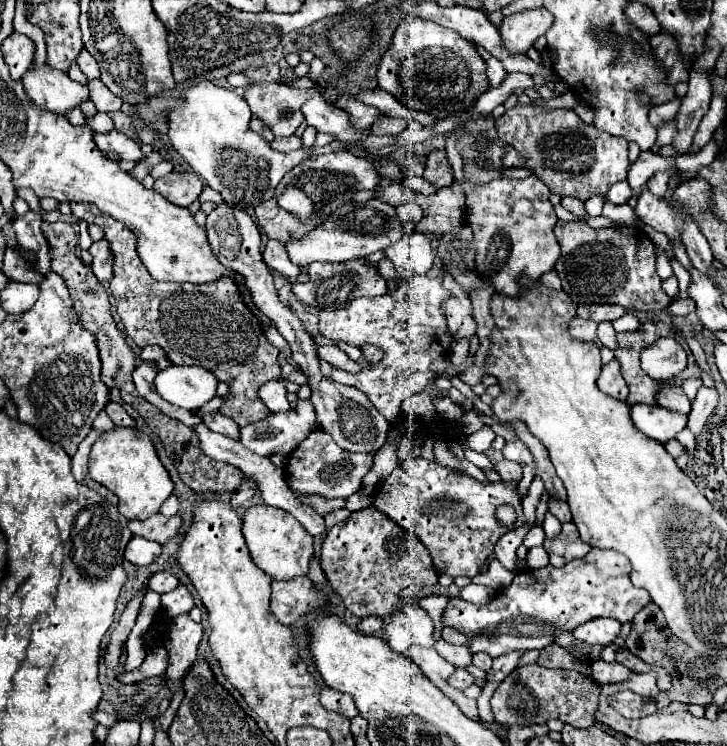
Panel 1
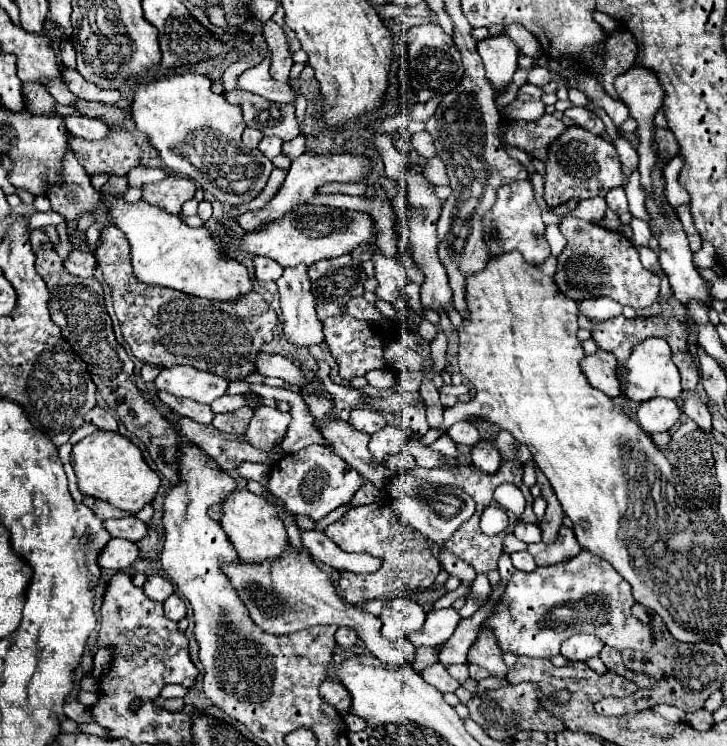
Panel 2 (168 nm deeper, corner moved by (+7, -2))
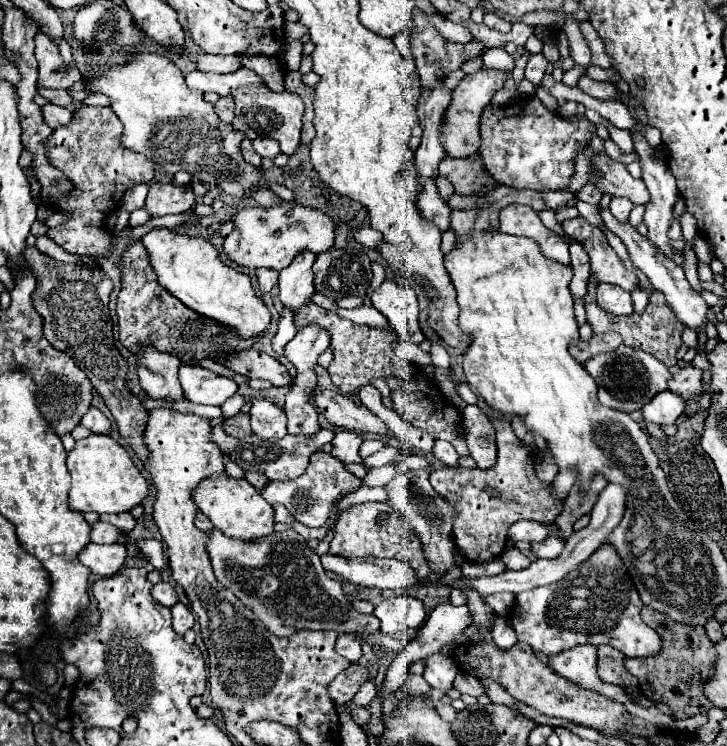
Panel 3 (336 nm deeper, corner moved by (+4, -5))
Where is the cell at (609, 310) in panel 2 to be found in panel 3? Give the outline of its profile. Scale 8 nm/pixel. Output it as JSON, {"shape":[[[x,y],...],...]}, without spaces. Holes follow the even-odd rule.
{"shape":[[[598,284],[596,302],[602,310],[616,314],[616,316],[628,316],[634,312],[630,294],[618,286],[612,286],[612,284]]]}

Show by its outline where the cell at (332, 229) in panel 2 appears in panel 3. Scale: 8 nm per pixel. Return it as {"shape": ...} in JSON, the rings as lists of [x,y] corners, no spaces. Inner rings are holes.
{"shape":[[[282,202],[272,208],[250,206],[240,210],[234,216],[234,232],[224,240],[224,252],[228,258],[240,266],[248,268],[286,268],[296,254],[300,252],[314,252],[324,254],[334,248],[334,222],[328,214],[320,210],[312,210],[294,202]]]}

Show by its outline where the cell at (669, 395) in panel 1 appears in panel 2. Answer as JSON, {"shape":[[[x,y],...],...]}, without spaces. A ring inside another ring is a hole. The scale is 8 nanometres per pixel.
{"shape":[[[645,339],[641,345],[635,347],[631,357],[623,363],[617,363],[617,379],[625,381],[625,393],[623,397],[635,403],[653,399],[653,397],[669,397],[669,399],[679,399],[681,395],[681,385],[679,385],[679,369],[671,361],[671,349],[667,341],[661,339]]]}

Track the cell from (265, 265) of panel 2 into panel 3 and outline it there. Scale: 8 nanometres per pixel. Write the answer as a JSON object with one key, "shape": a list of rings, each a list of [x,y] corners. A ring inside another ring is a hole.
{"shape":[[[258,268],[256,276],[258,276],[258,288],[260,288],[260,292],[270,292],[272,286],[276,284],[276,280],[278,280],[278,274],[280,272],[276,272],[272,268]]]}

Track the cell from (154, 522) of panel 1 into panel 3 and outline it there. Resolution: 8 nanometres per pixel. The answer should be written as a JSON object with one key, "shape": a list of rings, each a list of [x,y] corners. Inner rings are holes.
{"shape":[[[96,522],[92,524],[92,532],[90,532],[90,540],[94,544],[114,544],[118,542],[118,538],[122,536],[120,528],[106,524],[106,522]]]}

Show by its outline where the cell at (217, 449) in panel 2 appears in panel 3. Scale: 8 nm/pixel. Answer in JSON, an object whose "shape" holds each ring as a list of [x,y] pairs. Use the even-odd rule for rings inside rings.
{"shape":[[[214,426],[210,436],[212,436],[212,442],[216,442],[216,446],[222,450],[222,454],[234,460],[244,472],[254,470],[268,476],[268,480],[286,480],[286,478],[296,478],[304,474],[310,454],[320,450],[326,442],[330,442],[334,438],[334,432],[322,426],[322,430],[316,436],[310,436],[308,440],[304,440],[304,436],[292,436],[292,434],[286,434],[280,440],[262,440],[258,436],[250,436],[248,440],[238,440],[228,436],[220,426]]]}

